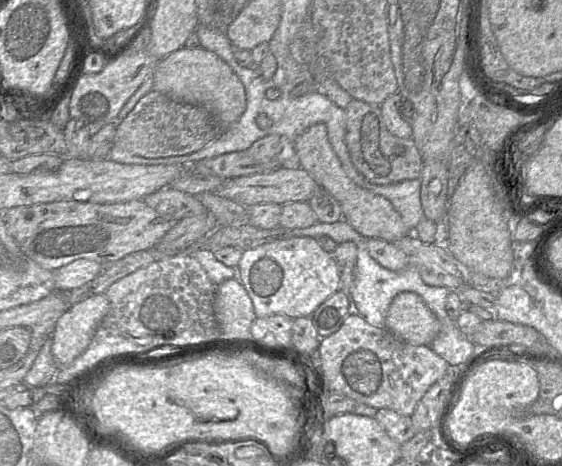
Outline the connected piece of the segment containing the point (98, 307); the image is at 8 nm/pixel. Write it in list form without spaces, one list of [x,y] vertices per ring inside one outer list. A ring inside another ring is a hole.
[[[101,293],[76,303],[62,314],[52,333],[51,353],[58,366],[69,365],[87,349],[108,309],[109,300]]]

